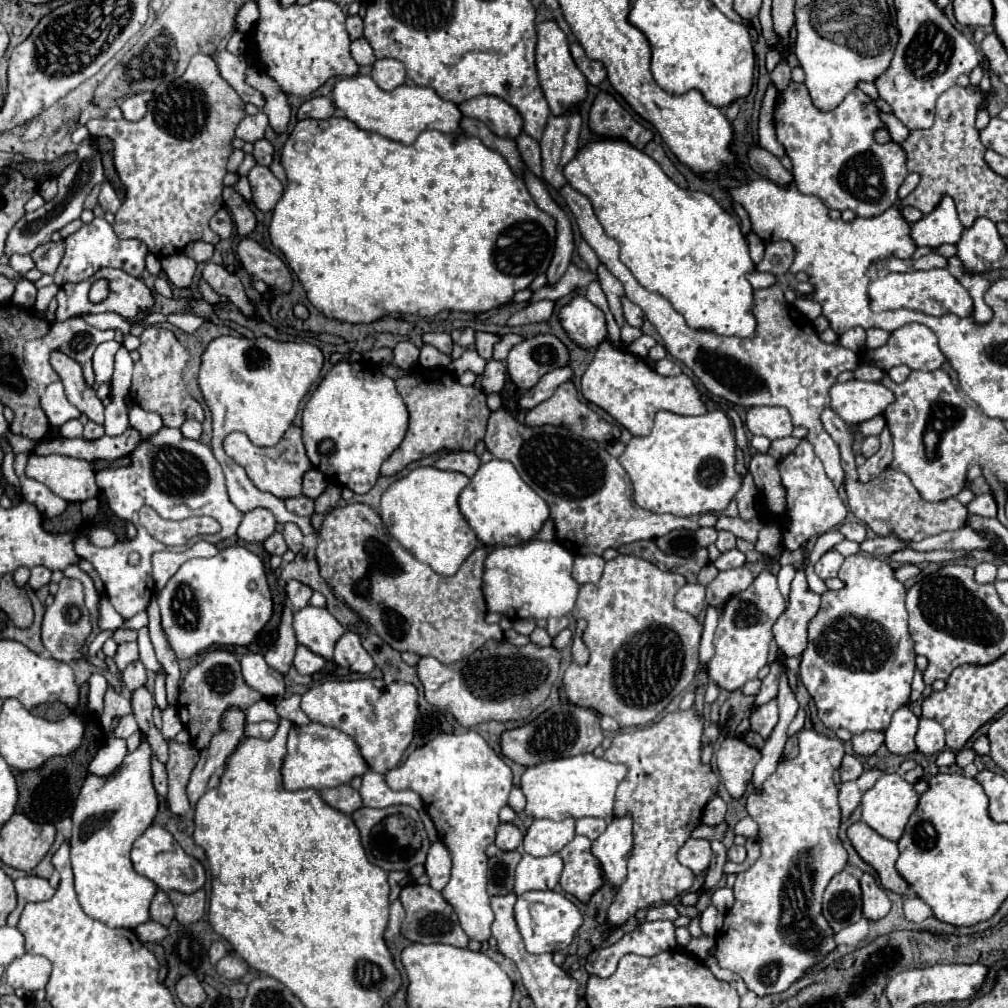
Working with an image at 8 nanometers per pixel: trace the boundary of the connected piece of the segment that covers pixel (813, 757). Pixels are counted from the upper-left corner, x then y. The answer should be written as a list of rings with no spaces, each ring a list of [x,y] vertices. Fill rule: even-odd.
[[[817,731],[799,733],[799,755],[781,761],[775,773],[763,783],[761,789],[747,795],[747,813],[759,825],[759,859],[735,881],[735,903],[725,915],[723,929],[717,937],[717,961],[743,977],[745,985],[757,995],[783,993],[793,981],[821,961],[835,949],[833,929],[821,915],[821,897],[833,875],[845,869],[847,851],[839,839],[841,811],[837,805],[837,785],[833,781],[835,769],[841,765],[845,751],[839,739],[829,739]]]

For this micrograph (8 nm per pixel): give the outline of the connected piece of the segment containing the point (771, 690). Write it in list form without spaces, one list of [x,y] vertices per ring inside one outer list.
[[[777,661],[771,663],[771,671],[769,671],[769,675],[763,679],[761,691],[755,695],[755,703],[753,703],[751,709],[757,709],[757,707],[761,707],[761,705],[765,705],[765,703],[769,703],[771,699],[777,697],[777,675],[779,675],[783,669],[785,669],[785,667],[781,667]]]

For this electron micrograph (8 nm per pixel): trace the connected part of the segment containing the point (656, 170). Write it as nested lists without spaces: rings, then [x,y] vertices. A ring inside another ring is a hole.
[[[595,139],[581,149],[563,169],[573,189],[587,195],[605,233],[621,247],[621,261],[631,269],[635,279],[649,291],[663,295],[677,313],[681,313],[691,329],[713,331],[717,335],[735,335],[751,339],[757,333],[753,315],[753,287],[747,279],[755,271],[749,257],[749,245],[741,235],[737,219],[727,213],[711,195],[677,187],[643,151],[627,141]]]

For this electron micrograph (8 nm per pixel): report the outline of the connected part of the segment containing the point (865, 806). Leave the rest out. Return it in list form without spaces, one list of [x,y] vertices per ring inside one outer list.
[[[885,773],[885,775],[881,775],[881,779],[861,799],[863,821],[873,831],[881,833],[883,837],[889,837],[891,841],[899,841],[903,831],[905,831],[905,825],[907,825],[911,813],[917,809],[917,801],[919,801],[919,795],[915,793],[911,783],[907,783],[897,773]]]

